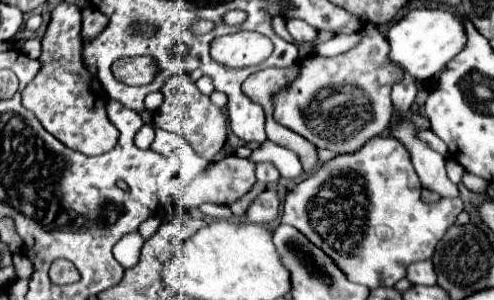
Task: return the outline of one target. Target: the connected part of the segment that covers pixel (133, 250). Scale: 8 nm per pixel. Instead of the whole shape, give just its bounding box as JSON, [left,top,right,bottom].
[113,232,143,268]

